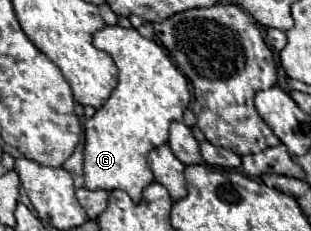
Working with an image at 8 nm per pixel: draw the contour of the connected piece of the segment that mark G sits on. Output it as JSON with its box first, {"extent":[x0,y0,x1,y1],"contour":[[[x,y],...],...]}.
{"extent":[85,26,191,204],"contour":[[[105,26],[93,36],[93,46],[107,52],[117,68],[119,80],[111,98],[93,114],[93,118],[85,124],[85,186],[89,190],[123,190],[131,196],[137,204],[141,200],[143,190],[153,182],[153,174],[147,168],[147,154],[167,142],[169,138],[169,124],[173,120],[183,118],[183,110],[187,108],[191,94],[187,78],[177,70],[177,66],[169,60],[167,52],[155,44],[153,40],[143,38],[135,28],[121,28],[121,26]]]}

